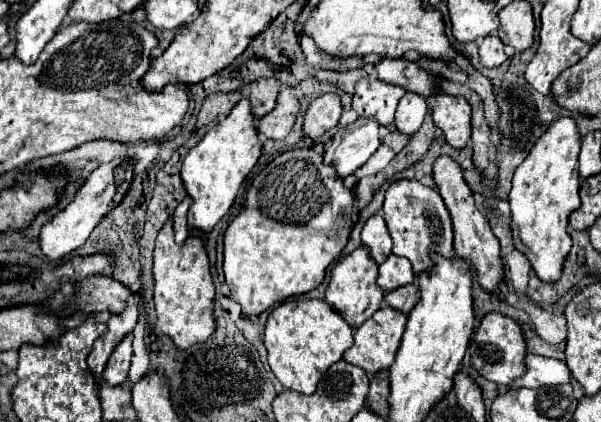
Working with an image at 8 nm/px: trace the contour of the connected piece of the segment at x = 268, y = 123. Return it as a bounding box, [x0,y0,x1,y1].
[258,86,300,140]

